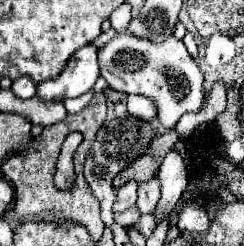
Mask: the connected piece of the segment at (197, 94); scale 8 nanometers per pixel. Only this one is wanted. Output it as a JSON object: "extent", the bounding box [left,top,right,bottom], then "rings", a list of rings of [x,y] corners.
{"extent":[99,33,205,129],"rings":[[[127,33],[117,35],[103,49],[99,49],[99,69],[111,89],[151,97],[157,105],[157,119],[167,129],[175,129],[183,113],[199,111],[205,101],[203,73],[187,53],[183,41],[175,37],[169,37],[165,43],[151,43]]]}

